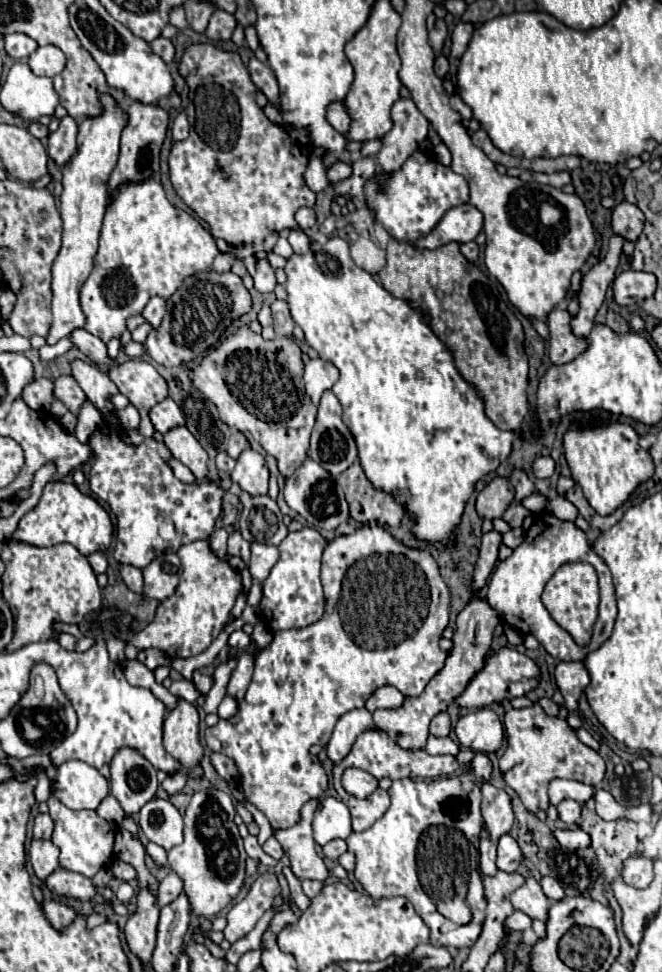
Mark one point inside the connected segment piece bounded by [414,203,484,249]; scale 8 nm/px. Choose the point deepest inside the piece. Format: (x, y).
(461, 224)

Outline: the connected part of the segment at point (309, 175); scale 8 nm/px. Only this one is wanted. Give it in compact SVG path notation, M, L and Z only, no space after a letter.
M312 153L310 155L310 161L308 161L308 169L304 173L304 179L306 179L306 185L314 191L314 193L320 193L328 187L328 177L326 177L326 169L322 165L322 161Z

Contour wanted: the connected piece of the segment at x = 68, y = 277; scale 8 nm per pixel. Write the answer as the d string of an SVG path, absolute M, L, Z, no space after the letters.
M108 95L102 97L104 113L94 119L84 119L78 127L78 151L64 167L64 191L60 195L60 215L64 221L62 247L52 267L52 315L54 323L50 335L46 337L48 345L56 345L60 339L68 337L74 329L82 329L86 317L78 303L78 293L90 269L94 269L94 253L98 251L98 237L102 229L102 217L108 205L106 181L116 167L120 153L120 135L126 125L124 109Z

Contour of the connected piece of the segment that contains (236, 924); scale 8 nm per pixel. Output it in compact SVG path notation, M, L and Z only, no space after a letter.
M272 873L258 875L248 895L230 909L226 917L228 925L224 929L224 937L230 943L236 943L238 939L246 937L254 929L258 919L272 907L276 895L280 895L280 883L276 875Z

